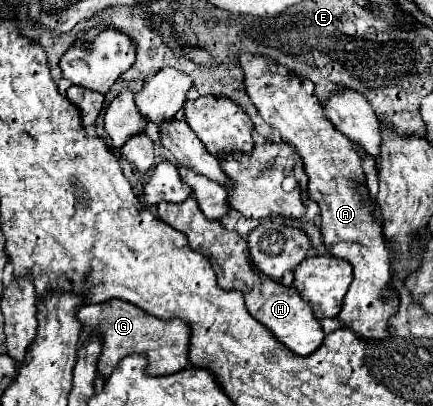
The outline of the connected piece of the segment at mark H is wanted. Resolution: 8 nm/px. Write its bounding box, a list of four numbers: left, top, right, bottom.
[157,198,325,356]

